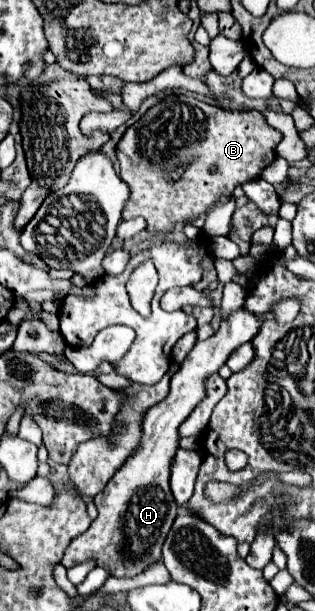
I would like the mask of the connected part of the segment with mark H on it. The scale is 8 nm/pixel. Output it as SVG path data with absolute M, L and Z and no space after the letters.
M246 310L232 312L222 320L220 330L204 342L196 342L180 370L170 380L170 394L164 402L150 408L142 424L142 438L138 448L116 470L106 488L94 498L98 518L90 528L68 544L62 566L70 568L82 562L96 562L98 568L108 570L114 578L134 578L152 564L162 560L162 544L178 516L178 504L170 490L170 466L180 448L180 424L190 416L196 404L206 396L206 380L226 364L228 356L244 342L250 342L260 328L260 318Z

